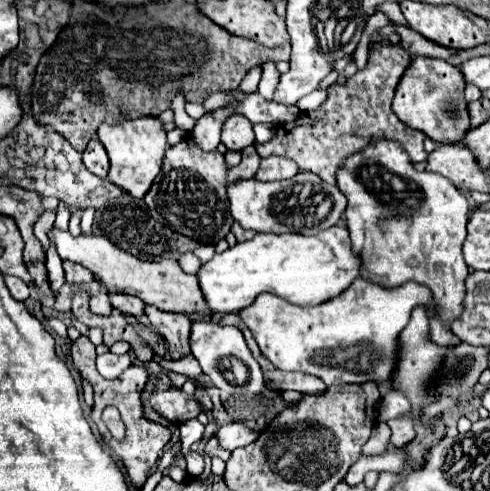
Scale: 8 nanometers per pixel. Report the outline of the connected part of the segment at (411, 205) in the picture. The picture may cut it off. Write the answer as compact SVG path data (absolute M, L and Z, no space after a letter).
M372 139L370 145L340 165L336 173L338 189L346 195L346 223L352 239L352 247L364 259L362 277L378 283L382 287L396 287L406 281L416 281L426 285L432 295L434 303L438 305L438 315L444 323L452 323L456 315L462 311L464 301L464 281L468 277L468 267L462 255L462 243L466 239L466 221L468 221L468 201L456 189L452 181L438 173L430 171L416 171L414 163L410 161L408 153L398 141L390 139Z

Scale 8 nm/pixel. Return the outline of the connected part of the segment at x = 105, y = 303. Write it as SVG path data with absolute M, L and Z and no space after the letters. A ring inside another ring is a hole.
M92 275L94 277L94 281L98 281L100 283L100 291L98 291L98 295L96 297L92 297L90 299L90 307L92 307L92 311L94 313L102 313L102 315L108 315L110 311L112 311L112 305L110 305L110 301L108 301L108 291L106 291L106 287L104 287L104 283L100 281L100 277L98 275Z

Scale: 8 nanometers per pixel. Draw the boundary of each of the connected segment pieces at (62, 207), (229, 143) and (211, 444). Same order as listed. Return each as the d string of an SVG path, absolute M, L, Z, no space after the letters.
M59 201L54 227L57 229L67 230L70 219L70 210L68 205L63 201Z
M232 115L222 127L222 143L228 151L242 151L244 147L254 143L254 131L248 119L242 115Z
M212 437L208 443L206 443L206 453L210 455L210 457L222 457L224 461L230 457L230 451L226 451L224 447L220 447L220 443L218 443L218 439L216 437Z

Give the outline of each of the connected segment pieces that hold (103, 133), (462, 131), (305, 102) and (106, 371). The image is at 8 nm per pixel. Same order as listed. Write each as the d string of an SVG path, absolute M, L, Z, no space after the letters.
M128 119L118 125L100 125L98 129L100 143L106 147L110 161L110 173L108 177L126 193L130 193L134 199L142 199L156 175L162 169L164 163L164 151L170 147L166 141L166 131L162 129L162 123L152 119Z
M430 57L412 59L408 75L404 75L400 87L396 87L392 111L402 123L406 123L416 131L422 131L426 137L430 137L440 145L452 143L462 147L466 133L472 129L468 103L464 99L464 75L458 67L442 59L430 59Z
M327 89L325 90L315 90L312 93L302 97L297 103L296 106L301 111L308 111L312 109L318 109L322 103L326 100Z
M106 353L106 355L96 359L96 367L106 379L120 375L122 369L126 369L128 365L130 365L130 357L128 355L110 355L110 353Z

